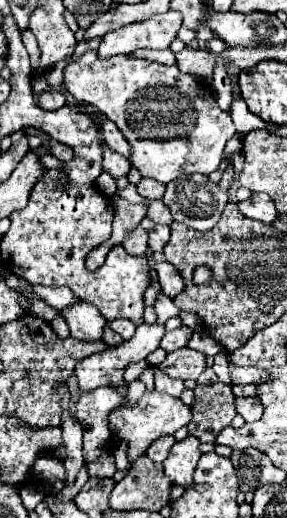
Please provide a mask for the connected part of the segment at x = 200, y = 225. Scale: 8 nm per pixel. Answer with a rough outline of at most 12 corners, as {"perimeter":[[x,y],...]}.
{"perimeter":[[206,175],[168,183],[162,201],[176,223],[210,231],[228,203]]}

